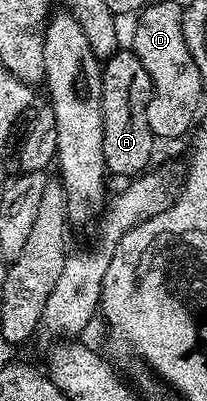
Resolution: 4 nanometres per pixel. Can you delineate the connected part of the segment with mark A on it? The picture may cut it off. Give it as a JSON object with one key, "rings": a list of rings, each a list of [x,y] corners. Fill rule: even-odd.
{"rings":[[[119,50],[102,64],[104,162],[111,177],[134,178],[151,167],[156,138],[148,126],[148,102],[153,92],[152,78],[133,50]]]}

